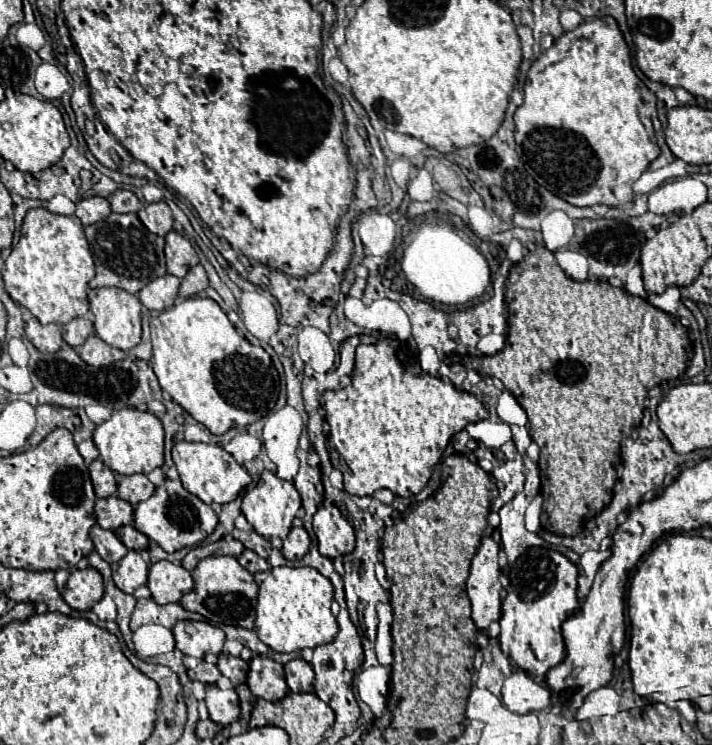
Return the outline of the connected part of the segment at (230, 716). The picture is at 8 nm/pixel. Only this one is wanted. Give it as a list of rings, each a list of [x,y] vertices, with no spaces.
[[[208,686],[206,698],[204,698],[210,718],[220,724],[220,726],[228,726],[234,720],[238,720],[240,714],[240,706],[238,706],[238,694],[234,688],[230,690],[220,690],[218,686]]]

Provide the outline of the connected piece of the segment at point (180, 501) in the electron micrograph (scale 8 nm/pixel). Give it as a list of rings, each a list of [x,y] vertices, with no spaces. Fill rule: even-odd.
[[[166,478],[164,484],[158,486],[148,500],[140,502],[134,508],[134,526],[150,540],[154,540],[158,546],[162,546],[162,550],[176,552],[182,548],[194,548],[200,542],[204,542],[216,530],[218,516],[198,496],[190,494],[180,480]]]

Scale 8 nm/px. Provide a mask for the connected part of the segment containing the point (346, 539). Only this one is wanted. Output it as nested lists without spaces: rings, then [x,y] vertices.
[[[322,504],[314,514],[314,534],[318,538],[320,554],[330,560],[350,554],[350,550],[356,546],[354,528],[332,504]]]

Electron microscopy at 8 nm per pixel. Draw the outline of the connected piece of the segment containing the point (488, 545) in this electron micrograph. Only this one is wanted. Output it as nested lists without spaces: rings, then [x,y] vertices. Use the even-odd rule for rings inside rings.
[[[484,538],[476,556],[472,558],[466,592],[472,602],[472,620],[480,630],[486,630],[490,622],[500,618],[500,544],[492,538]]]

